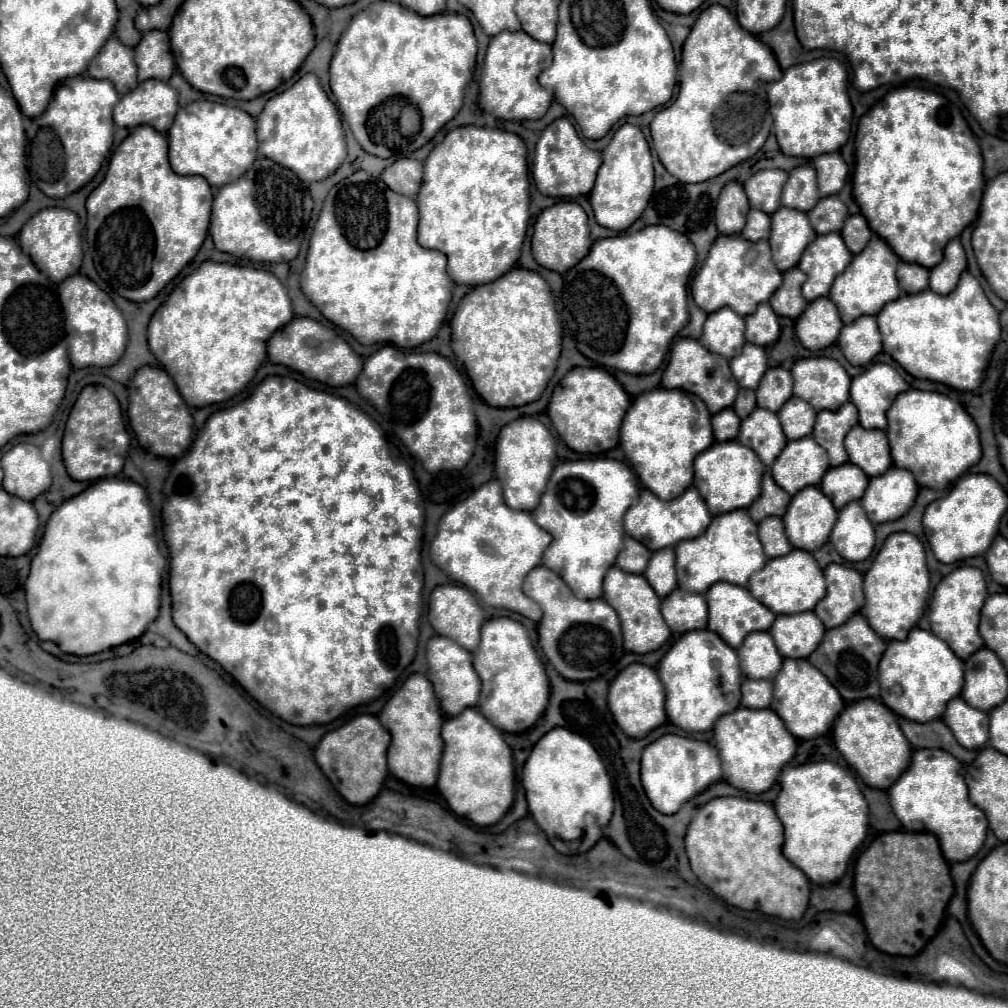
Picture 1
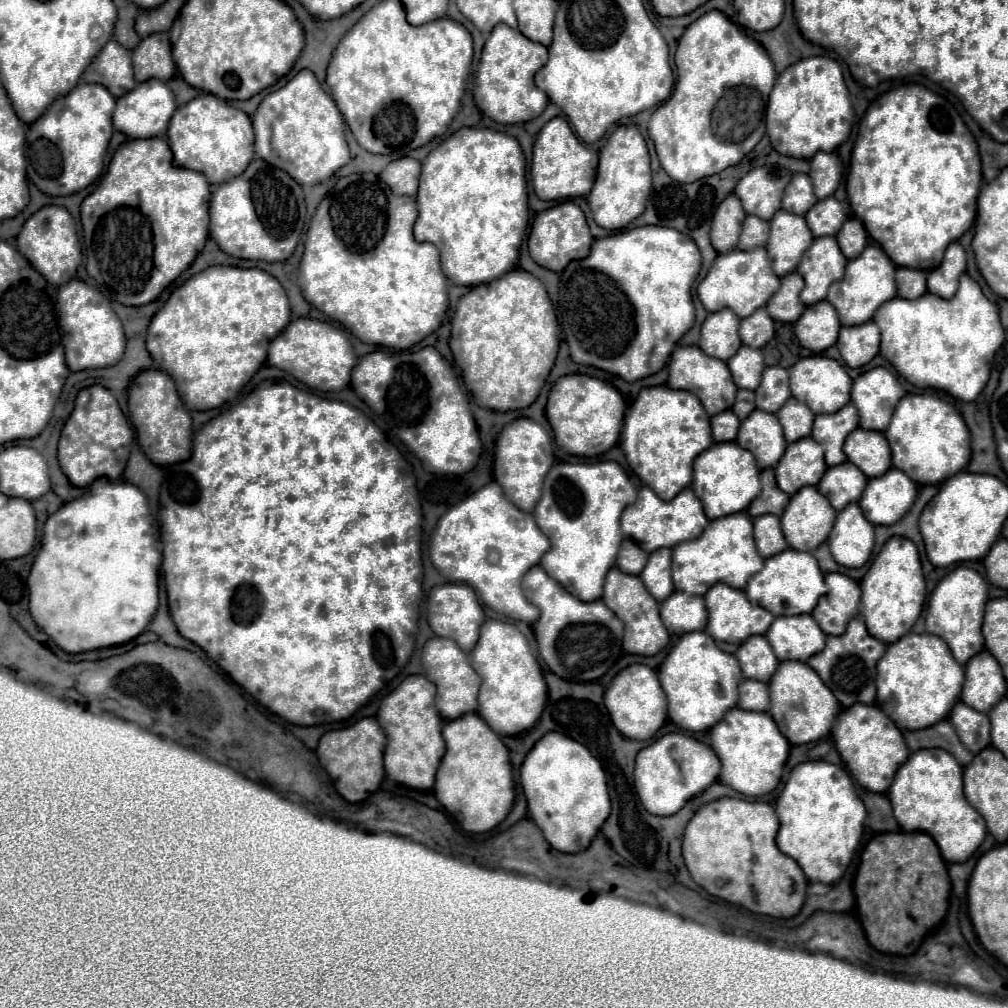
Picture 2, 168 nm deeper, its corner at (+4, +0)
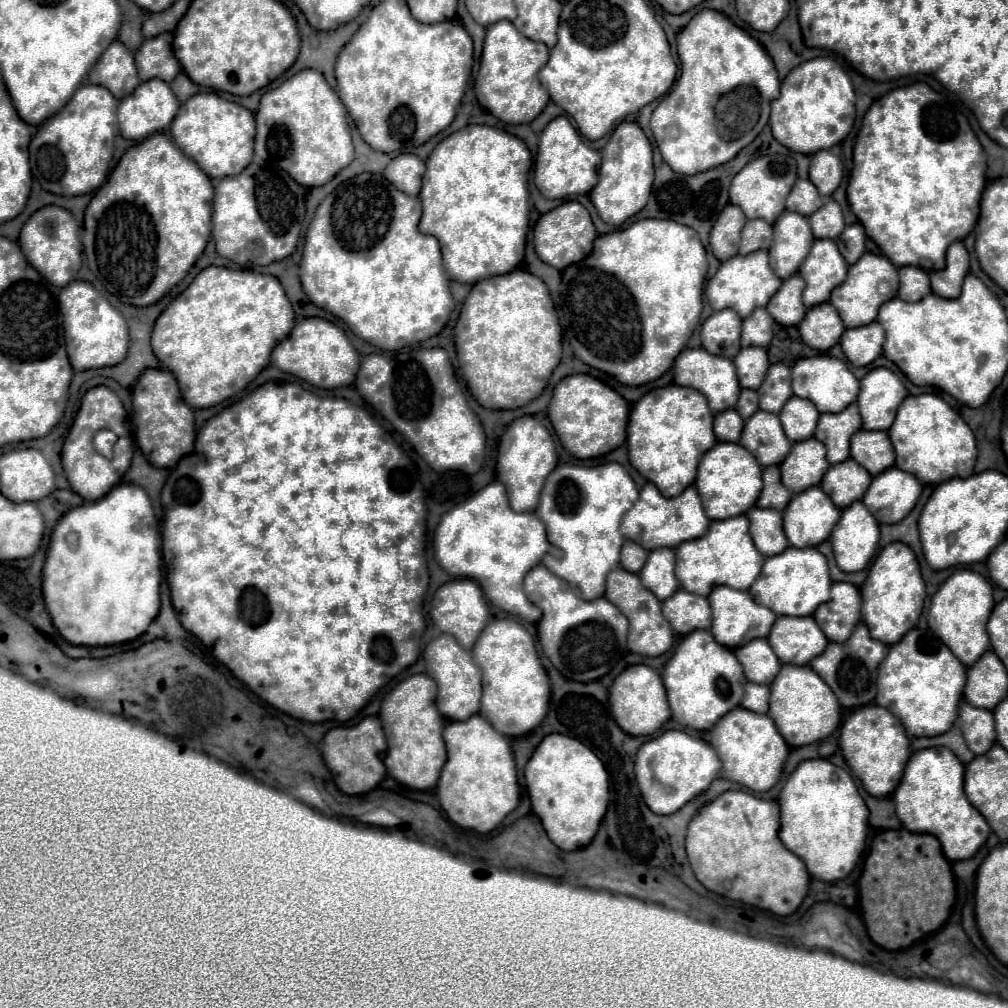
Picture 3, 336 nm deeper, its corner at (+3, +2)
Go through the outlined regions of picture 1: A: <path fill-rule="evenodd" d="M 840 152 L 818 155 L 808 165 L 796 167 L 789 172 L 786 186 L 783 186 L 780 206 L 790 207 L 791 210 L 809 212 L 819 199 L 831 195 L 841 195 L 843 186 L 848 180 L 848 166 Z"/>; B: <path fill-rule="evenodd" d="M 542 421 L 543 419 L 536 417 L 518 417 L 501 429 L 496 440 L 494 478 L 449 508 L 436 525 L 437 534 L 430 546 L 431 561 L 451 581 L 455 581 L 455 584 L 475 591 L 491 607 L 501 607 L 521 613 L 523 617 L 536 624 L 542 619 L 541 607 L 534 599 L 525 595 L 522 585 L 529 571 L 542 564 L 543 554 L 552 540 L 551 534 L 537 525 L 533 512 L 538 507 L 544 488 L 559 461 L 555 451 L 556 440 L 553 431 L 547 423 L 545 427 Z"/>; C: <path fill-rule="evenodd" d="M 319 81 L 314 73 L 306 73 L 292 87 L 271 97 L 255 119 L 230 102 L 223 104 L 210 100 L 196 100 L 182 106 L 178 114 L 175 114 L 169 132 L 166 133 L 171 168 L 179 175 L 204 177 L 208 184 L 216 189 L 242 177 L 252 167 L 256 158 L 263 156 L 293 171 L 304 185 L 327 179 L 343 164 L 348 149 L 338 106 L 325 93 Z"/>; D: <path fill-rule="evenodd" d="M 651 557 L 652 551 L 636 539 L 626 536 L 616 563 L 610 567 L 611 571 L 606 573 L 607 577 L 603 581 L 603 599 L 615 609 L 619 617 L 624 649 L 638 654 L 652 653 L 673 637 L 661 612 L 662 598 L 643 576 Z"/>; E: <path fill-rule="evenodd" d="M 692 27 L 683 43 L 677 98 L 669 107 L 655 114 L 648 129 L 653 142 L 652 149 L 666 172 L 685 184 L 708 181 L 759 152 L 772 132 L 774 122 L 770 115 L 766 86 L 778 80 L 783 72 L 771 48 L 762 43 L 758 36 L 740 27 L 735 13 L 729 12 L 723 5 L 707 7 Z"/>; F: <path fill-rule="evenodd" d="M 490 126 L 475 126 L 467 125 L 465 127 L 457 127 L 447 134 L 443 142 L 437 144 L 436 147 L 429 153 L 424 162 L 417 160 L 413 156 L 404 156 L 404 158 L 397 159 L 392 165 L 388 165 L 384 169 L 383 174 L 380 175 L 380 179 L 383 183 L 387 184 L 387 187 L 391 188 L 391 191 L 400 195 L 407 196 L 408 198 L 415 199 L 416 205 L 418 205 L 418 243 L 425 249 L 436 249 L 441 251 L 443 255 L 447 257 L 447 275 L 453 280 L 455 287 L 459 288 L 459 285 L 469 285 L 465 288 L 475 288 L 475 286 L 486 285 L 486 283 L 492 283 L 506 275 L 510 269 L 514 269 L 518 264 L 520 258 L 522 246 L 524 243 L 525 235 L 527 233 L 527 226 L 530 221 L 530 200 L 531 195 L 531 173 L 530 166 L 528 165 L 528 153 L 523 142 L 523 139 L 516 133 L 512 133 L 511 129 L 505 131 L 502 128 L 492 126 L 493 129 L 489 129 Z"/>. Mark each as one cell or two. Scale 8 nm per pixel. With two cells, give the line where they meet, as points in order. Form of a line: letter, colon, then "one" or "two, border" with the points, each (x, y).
A: two, border (811, 163), (815, 172), (818, 193), (821, 197)
B: two, border (494, 478), (500, 483), (503, 500), (509, 506), (532, 513)
C: two, border (255, 119), (256, 137), (258, 155)
D: two, border (614, 566), (627, 572), (642, 574)
E: one
F: two, border (424, 162), (421, 184), (415, 199)

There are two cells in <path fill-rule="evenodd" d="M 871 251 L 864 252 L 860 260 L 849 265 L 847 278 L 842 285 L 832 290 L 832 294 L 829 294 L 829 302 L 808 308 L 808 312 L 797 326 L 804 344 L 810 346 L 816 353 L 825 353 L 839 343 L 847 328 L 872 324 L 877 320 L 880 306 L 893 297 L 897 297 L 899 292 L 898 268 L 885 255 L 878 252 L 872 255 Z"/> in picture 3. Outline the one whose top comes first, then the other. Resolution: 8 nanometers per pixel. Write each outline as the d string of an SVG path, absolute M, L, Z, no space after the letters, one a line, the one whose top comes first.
M871 251L864 252L860 260L849 265L844 283L838 285L832 290L832 294L829 294L829 302L840 314L841 321L844 322L846 328L872 324L877 320L880 306L893 297L897 297L899 292L898 268L885 255L878 252L875 252L876 255L872 255Z
M830 302L808 308L797 328L804 344L816 353L825 353L834 347L847 329Z

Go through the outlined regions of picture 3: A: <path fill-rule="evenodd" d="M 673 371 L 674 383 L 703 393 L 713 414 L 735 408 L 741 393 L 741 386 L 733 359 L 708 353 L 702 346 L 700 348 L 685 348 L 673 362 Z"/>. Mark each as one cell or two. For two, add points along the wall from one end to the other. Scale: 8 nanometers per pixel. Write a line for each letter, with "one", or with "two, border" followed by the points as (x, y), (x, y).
A: one

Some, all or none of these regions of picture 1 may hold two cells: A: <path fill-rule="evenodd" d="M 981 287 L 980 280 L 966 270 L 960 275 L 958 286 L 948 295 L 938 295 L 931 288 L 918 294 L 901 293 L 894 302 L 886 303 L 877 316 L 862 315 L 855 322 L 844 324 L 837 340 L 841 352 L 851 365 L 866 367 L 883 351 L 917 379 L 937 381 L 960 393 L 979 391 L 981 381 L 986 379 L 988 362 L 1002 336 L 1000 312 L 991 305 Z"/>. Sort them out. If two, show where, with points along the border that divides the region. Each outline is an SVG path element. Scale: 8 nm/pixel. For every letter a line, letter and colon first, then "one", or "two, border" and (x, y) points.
A: two, border (876, 316), (875, 322), (881, 336), (881, 348), (883, 350)

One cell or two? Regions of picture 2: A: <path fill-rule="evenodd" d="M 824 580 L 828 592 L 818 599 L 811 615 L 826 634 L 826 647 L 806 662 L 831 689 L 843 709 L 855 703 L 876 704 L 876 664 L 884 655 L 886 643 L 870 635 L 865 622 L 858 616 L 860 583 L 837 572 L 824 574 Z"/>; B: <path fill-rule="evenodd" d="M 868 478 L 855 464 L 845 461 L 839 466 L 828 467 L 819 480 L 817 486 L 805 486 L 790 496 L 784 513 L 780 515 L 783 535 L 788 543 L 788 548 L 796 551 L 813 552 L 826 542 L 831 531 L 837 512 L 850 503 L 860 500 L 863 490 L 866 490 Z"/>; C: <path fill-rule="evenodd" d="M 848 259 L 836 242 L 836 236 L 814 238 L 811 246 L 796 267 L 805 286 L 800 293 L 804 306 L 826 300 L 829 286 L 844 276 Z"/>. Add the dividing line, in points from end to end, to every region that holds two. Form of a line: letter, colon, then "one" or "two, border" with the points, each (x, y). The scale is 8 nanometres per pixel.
A: two, border (857, 616), (853, 617), (846, 624), (845, 630), (840, 634), (828, 634), (826, 636)
B: two, border (817, 486), (816, 489), (836, 512)
C: one

